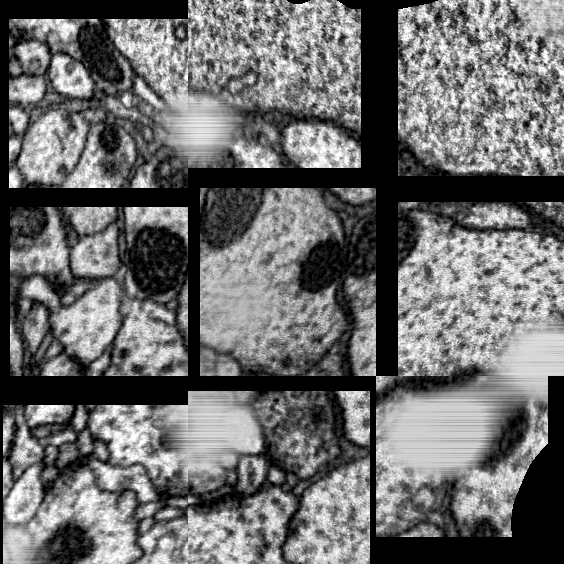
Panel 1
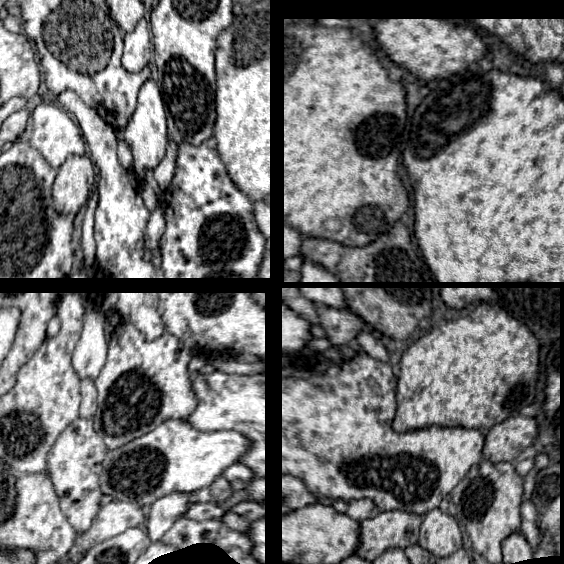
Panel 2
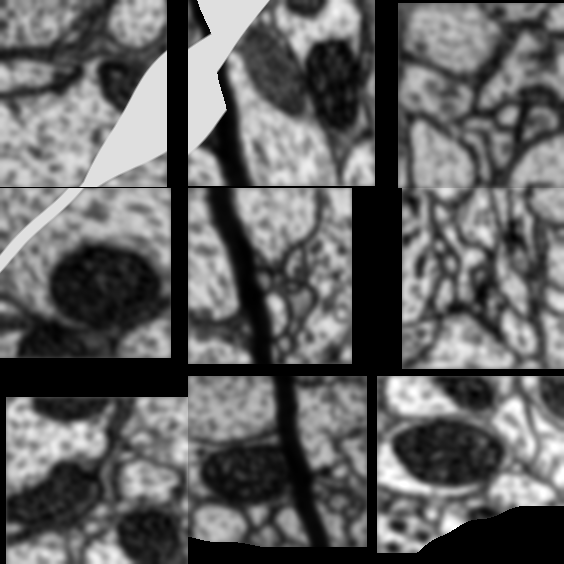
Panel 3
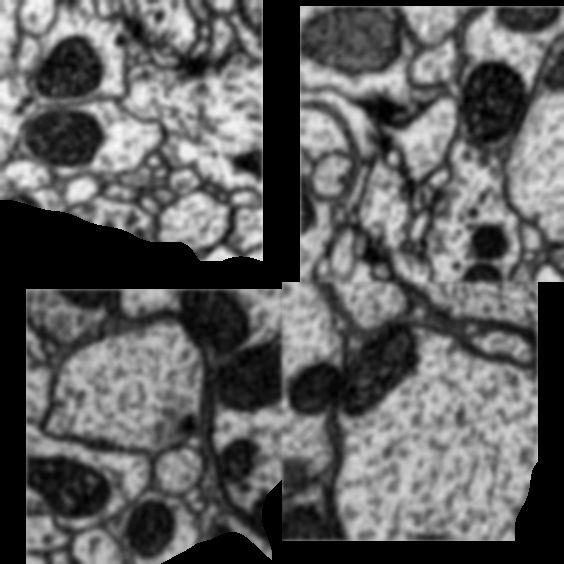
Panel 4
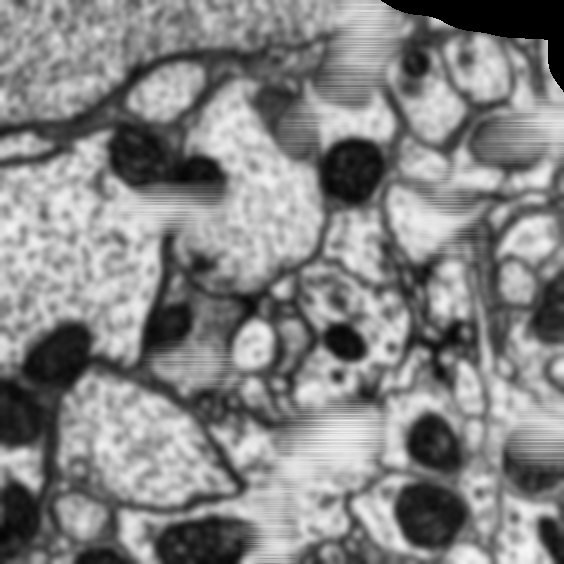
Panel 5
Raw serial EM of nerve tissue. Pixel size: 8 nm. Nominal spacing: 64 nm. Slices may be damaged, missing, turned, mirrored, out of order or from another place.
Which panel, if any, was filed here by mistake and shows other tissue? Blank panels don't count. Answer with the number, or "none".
none

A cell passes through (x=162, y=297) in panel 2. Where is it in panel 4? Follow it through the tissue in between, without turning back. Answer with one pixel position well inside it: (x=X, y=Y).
(x=472, y=247)

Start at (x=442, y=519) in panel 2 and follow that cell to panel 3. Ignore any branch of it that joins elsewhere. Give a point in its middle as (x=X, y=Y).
(x=219, y=529)

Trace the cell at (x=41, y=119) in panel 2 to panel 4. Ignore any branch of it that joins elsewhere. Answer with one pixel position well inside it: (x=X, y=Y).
(x=317, y=132)

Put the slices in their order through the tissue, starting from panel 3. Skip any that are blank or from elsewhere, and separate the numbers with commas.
3, 1, 5, 4, 2

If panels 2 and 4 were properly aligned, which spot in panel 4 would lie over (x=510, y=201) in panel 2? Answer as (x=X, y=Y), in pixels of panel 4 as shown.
(x=435, y=449)

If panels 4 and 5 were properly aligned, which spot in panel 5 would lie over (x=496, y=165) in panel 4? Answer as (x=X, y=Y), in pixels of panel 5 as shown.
(x=332, y=221)

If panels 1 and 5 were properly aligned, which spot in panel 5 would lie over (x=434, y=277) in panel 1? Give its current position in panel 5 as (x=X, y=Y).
(x=93, y=211)

